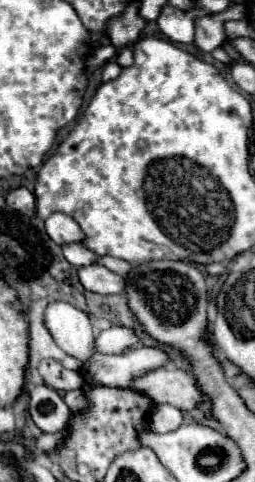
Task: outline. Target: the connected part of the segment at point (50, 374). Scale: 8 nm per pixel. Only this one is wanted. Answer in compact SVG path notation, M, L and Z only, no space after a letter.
M47 358L47 360L41 360L39 364L39 374L41 378L45 380L47 386L55 388L55 390L77 390L83 386L83 378L79 372L73 372L73 370L65 370L57 360L53 358Z

